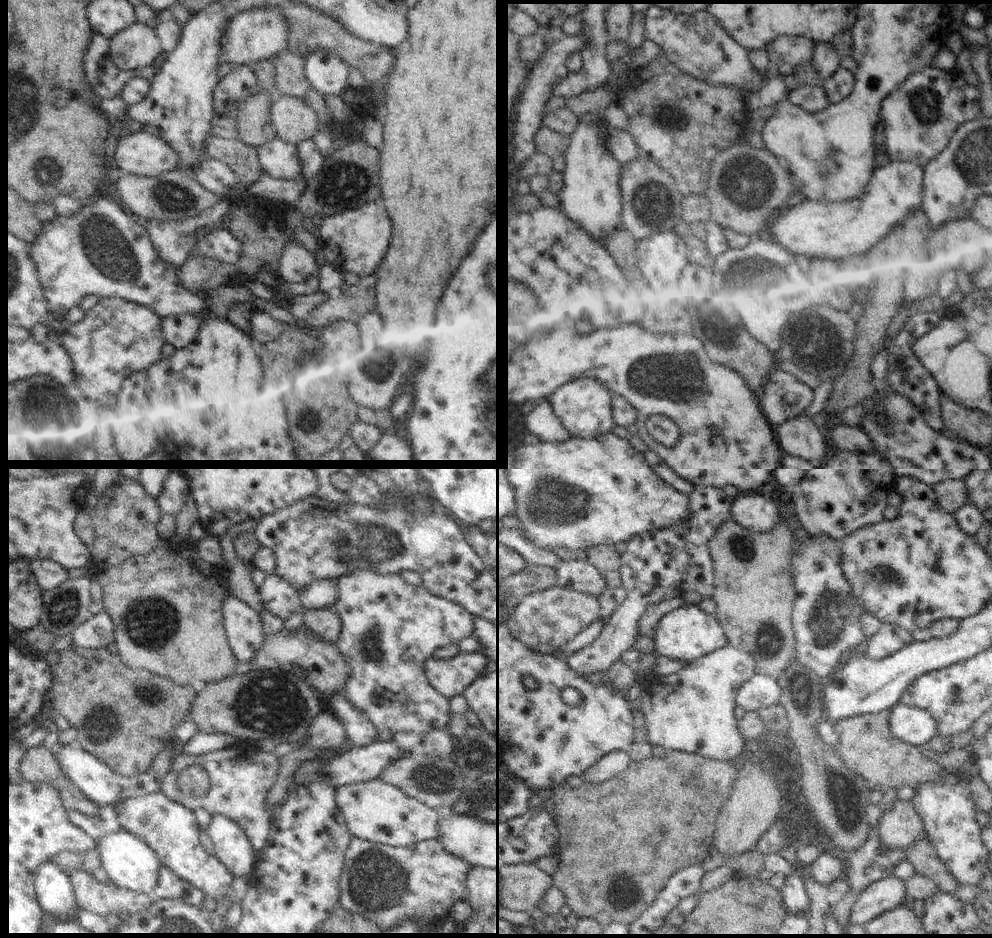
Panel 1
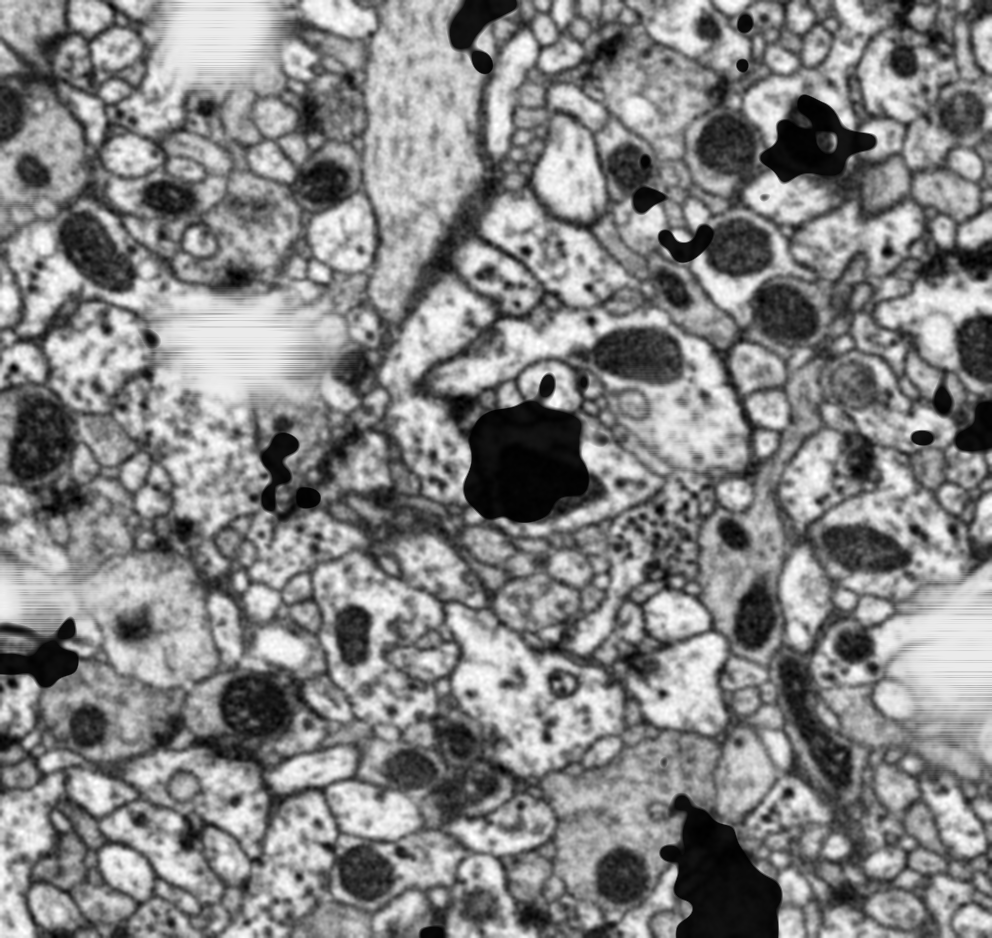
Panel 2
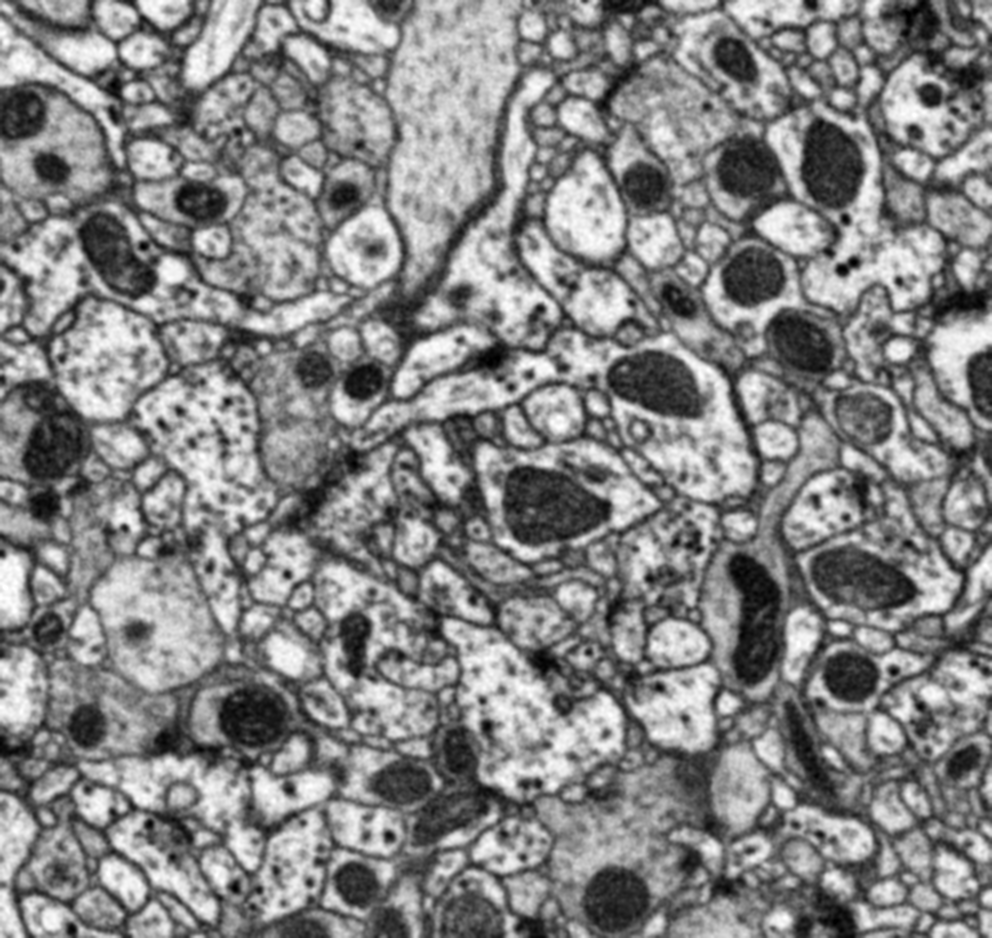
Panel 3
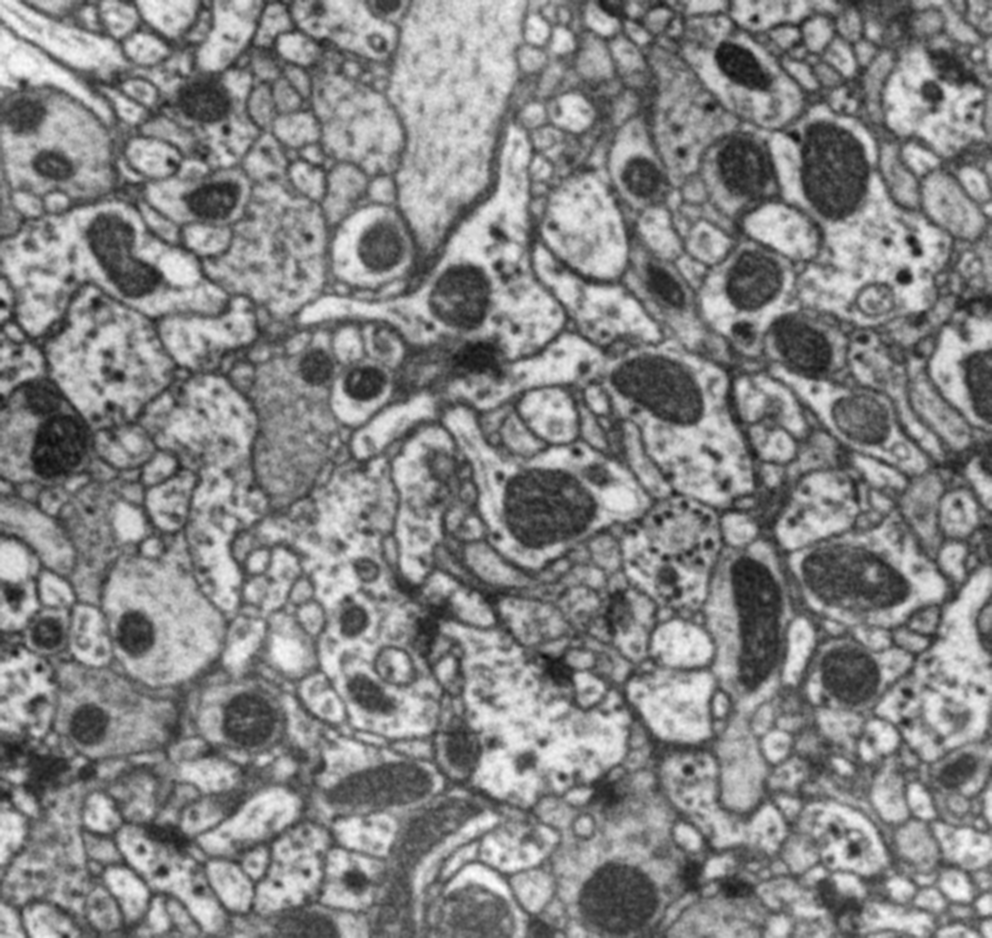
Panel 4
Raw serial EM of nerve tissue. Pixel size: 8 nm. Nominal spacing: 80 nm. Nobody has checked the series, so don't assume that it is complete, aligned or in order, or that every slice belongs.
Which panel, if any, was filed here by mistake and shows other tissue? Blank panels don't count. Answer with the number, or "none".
none

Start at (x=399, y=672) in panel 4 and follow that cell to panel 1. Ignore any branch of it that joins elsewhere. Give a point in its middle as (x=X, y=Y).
(x=450, y=677)

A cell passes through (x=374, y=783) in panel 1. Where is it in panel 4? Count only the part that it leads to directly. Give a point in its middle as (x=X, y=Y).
(x=370, y=834)

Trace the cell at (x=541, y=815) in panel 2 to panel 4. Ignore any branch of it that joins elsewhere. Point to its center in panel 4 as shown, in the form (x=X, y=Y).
(x=512, y=848)

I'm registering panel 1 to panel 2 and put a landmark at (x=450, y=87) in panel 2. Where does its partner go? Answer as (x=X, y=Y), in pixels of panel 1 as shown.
(x=471, y=96)

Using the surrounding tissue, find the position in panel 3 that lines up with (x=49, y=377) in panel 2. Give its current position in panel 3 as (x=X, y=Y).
(x=60, y=379)

